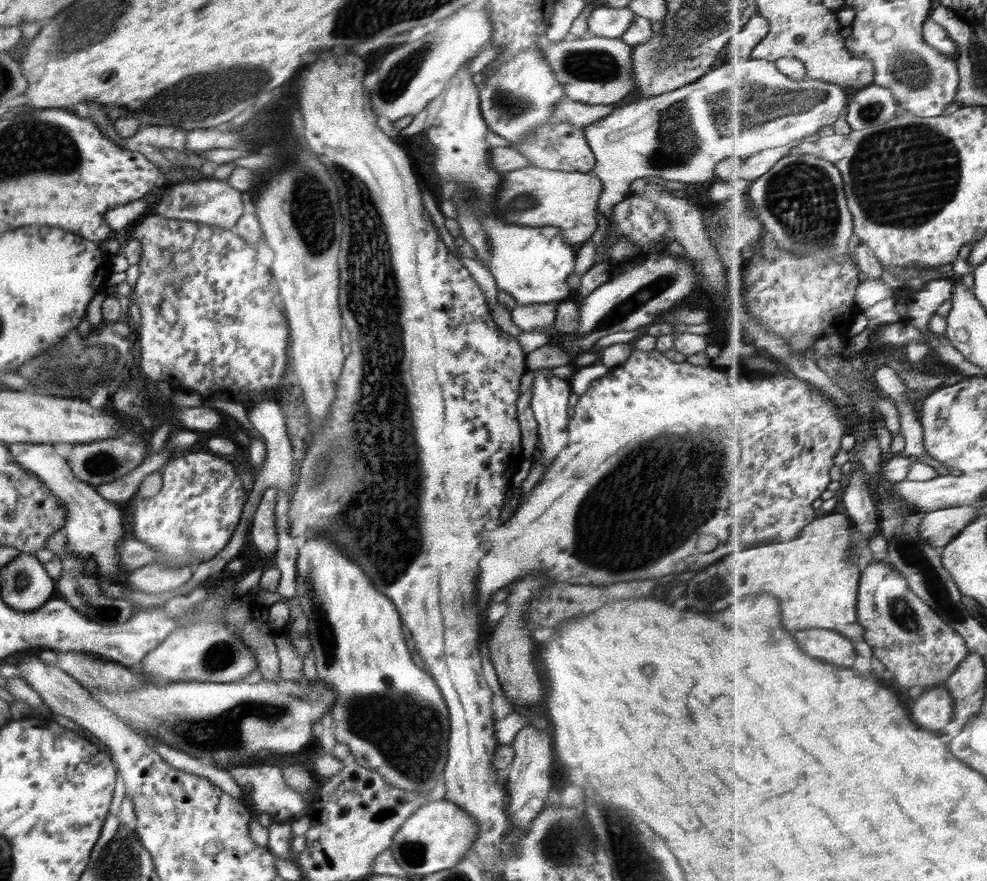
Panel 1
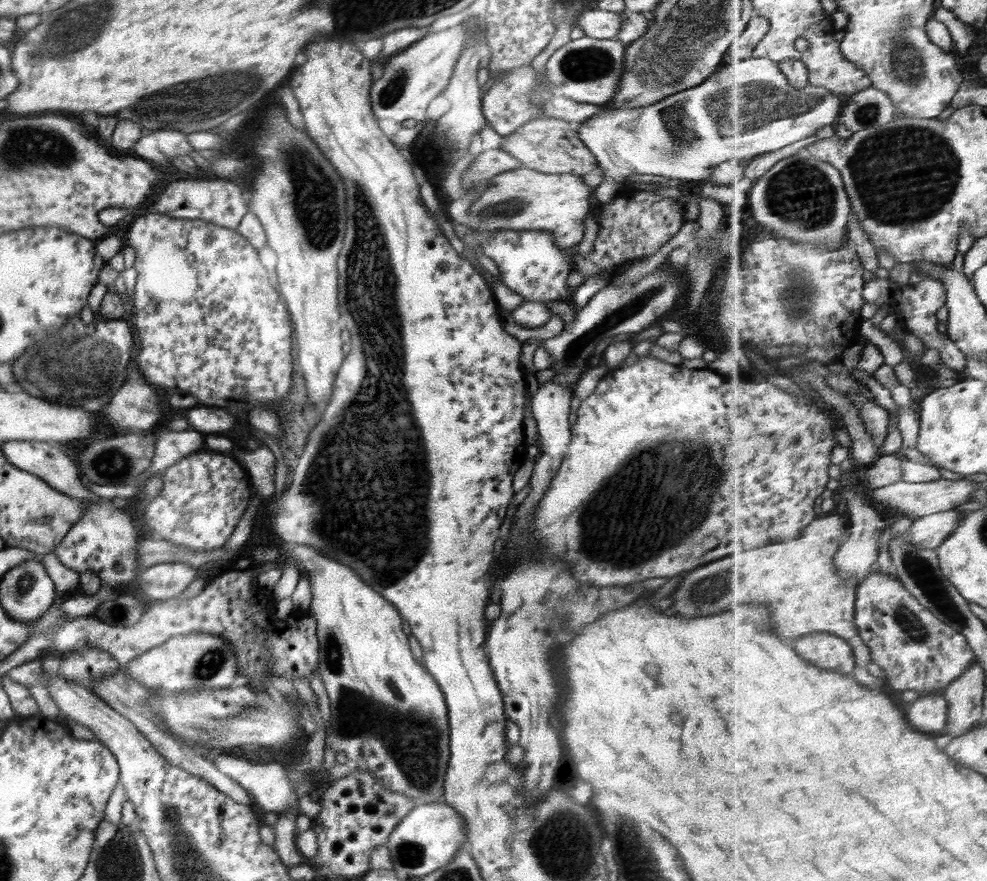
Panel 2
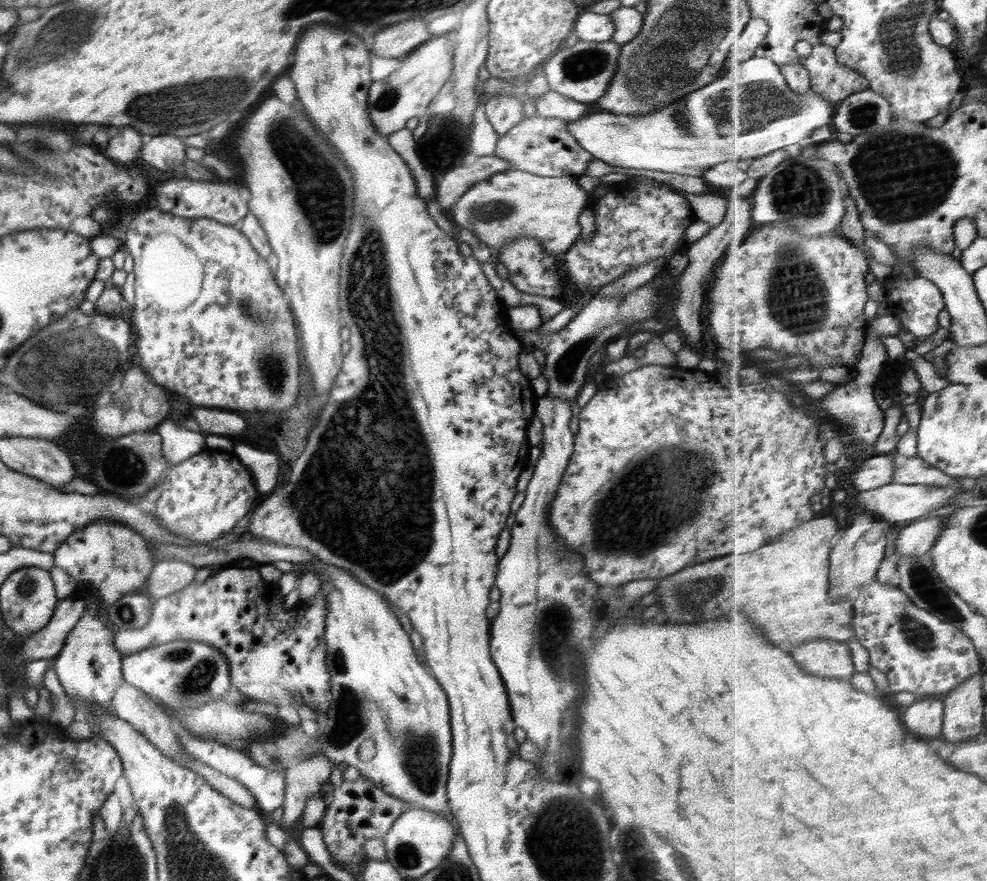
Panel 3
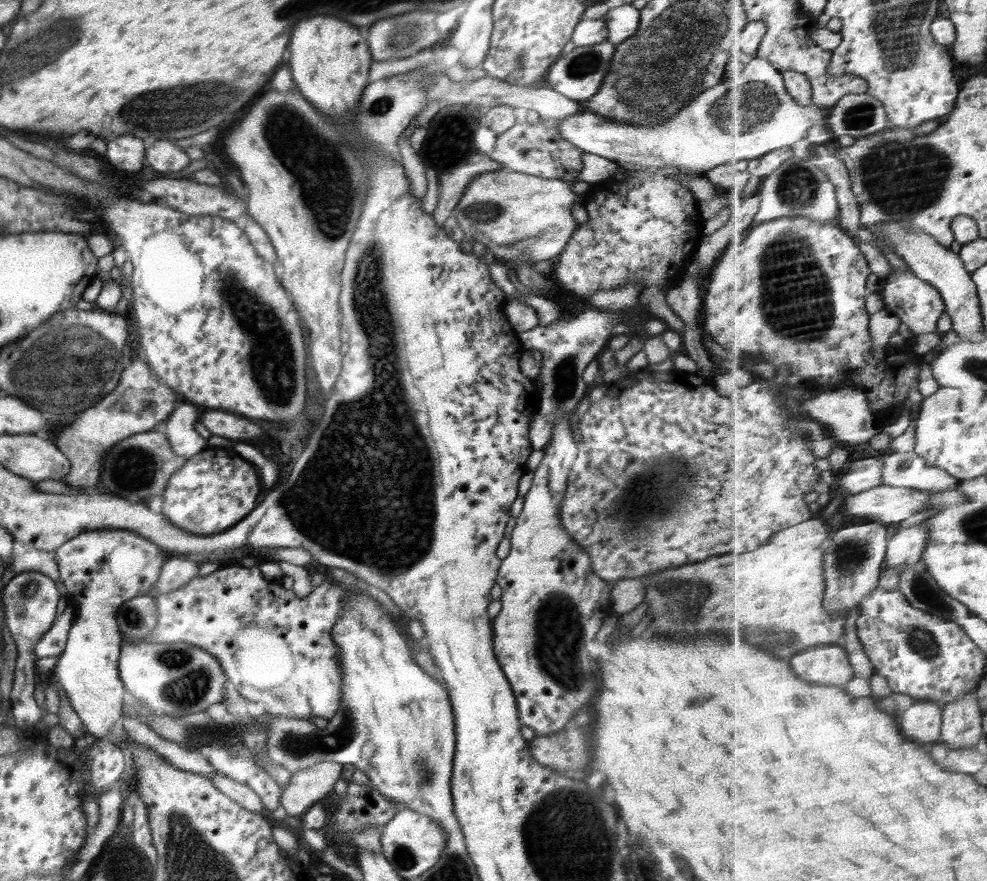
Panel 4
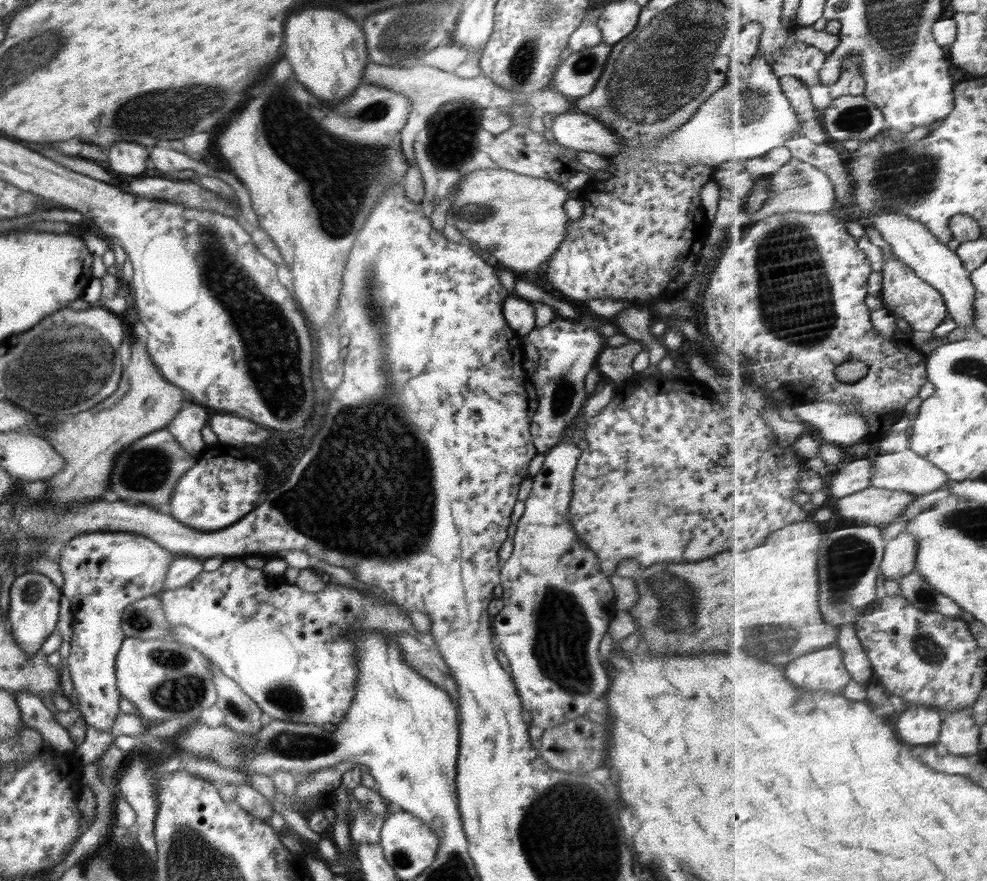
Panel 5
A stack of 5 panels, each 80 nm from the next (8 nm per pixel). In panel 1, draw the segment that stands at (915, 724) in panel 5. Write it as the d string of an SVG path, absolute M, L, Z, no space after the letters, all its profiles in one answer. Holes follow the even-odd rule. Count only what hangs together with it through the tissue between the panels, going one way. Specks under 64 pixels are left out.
M947 687L925 690L914 705L913 718L922 728L942 732L955 718L955 700Z

